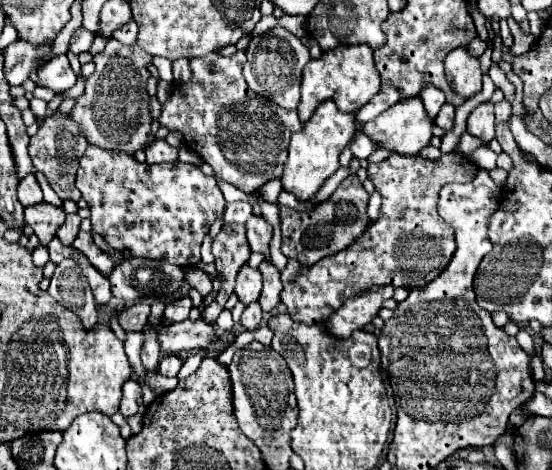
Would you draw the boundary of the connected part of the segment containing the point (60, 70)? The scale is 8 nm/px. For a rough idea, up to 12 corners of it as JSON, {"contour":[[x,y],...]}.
{"contour":[[66,55],[38,71],[36,85],[56,93],[74,87],[76,75]]}

